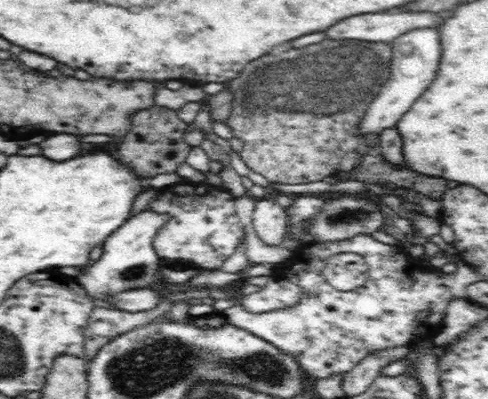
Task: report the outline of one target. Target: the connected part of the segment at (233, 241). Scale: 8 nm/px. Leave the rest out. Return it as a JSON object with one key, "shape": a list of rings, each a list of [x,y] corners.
{"shape":[[[180,182],[168,188],[157,190],[156,196],[147,203],[145,210],[167,213],[169,219],[155,235],[153,248],[160,256],[161,263],[165,265],[193,267],[200,266],[201,269],[217,270],[223,261],[231,257],[237,247],[246,241],[246,233],[242,221],[236,212],[236,197],[231,192],[220,187],[212,187],[206,183]]]}

